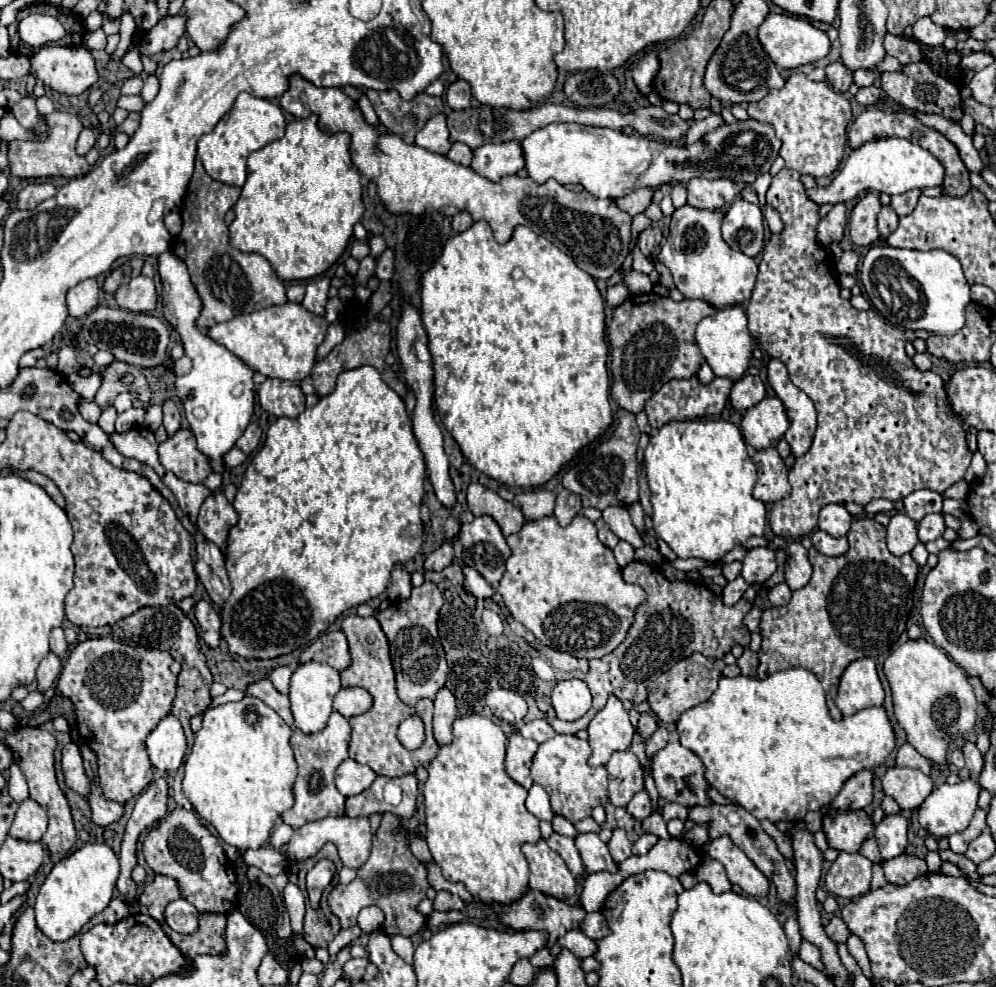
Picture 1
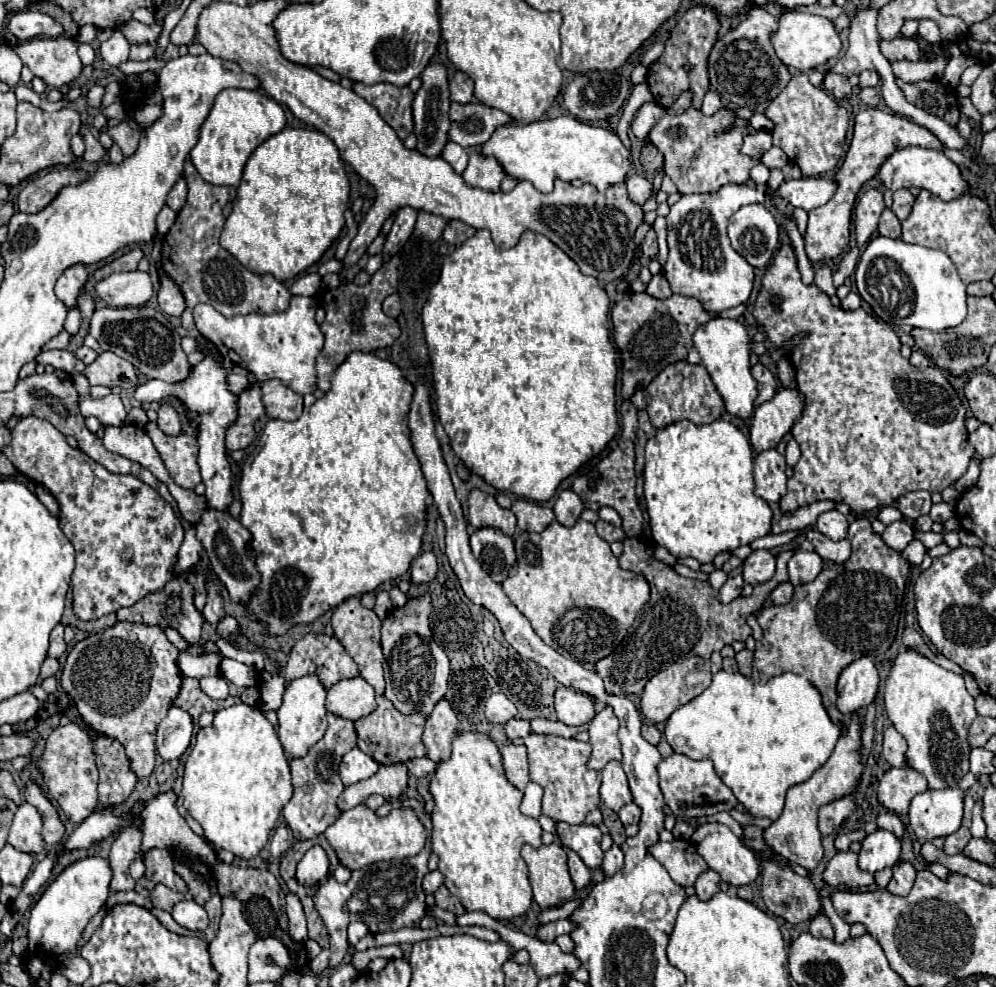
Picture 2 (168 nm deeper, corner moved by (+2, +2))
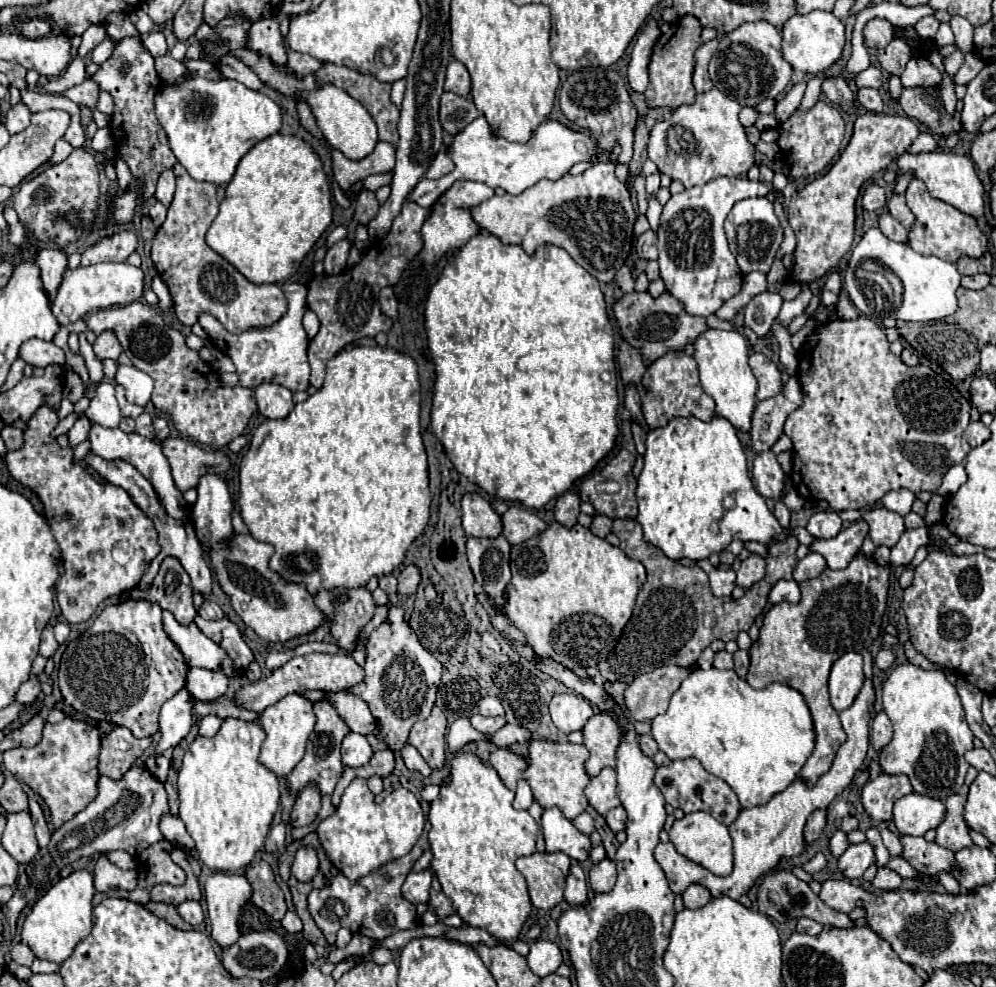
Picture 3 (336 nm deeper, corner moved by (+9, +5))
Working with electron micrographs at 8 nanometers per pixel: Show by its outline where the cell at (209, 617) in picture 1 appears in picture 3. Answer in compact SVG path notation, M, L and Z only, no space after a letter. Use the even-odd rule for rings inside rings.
M196 616L194 622L210 640L214 640L222 650L226 650L226 654L234 660L234 674L242 676L248 670L248 666L254 662L254 654L244 642L238 626L228 618L214 622L214 620L204 620Z

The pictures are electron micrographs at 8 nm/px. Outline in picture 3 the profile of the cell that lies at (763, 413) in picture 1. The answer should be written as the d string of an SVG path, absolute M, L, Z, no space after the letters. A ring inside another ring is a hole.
M792 376L780 394L756 404L750 430L756 452L768 452L774 446L774 442L782 436L788 414L798 406L802 406L802 386L798 376Z

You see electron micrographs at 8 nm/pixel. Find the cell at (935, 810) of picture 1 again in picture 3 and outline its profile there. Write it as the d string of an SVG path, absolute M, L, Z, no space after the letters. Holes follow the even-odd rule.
M910 792L894 802L894 826L900 834L924 836L928 830L938 828L944 820L946 806L936 800L916 792Z

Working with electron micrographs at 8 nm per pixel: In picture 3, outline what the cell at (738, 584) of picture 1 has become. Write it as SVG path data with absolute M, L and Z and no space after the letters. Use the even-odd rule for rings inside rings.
M706 566L704 568L710 576L710 588L714 596L730 596L734 586L736 586L736 572L732 568L714 568Z

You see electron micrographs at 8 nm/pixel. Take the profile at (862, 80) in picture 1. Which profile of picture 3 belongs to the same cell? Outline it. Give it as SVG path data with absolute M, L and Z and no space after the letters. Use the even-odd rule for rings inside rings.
M868 66L856 76L858 88L880 88L882 86L882 72L876 66Z

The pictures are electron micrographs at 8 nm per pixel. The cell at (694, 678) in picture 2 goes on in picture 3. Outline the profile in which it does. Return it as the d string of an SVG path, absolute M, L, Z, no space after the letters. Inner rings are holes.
M670 664L636 676L624 690L624 706L628 708L630 718L644 722L662 714L668 708L670 696L680 688L688 674L690 668L686 670Z

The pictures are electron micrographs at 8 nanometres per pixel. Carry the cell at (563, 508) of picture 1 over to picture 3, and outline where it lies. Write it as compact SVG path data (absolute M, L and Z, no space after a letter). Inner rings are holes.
M566 492L558 498L554 506L554 516L564 528L572 528L580 514L580 498L574 492Z

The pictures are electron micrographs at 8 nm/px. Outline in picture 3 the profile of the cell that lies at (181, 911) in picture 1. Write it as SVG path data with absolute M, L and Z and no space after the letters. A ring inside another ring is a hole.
M182 902L180 906L178 906L178 912L180 912L180 916L188 922L188 924L192 924L192 926L198 926L198 924L202 924L204 922L204 912L202 912L202 906L200 906L200 902Z

